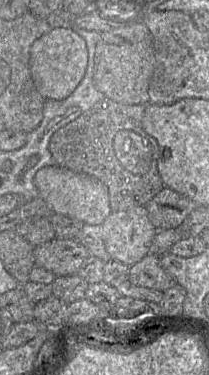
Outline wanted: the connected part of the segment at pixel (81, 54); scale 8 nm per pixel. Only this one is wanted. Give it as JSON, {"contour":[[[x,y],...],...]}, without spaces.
{"contour":[[[71,27],[52,29],[36,39],[30,49],[30,71],[36,89],[45,100],[68,97],[82,81],[88,63],[85,40]]]}

